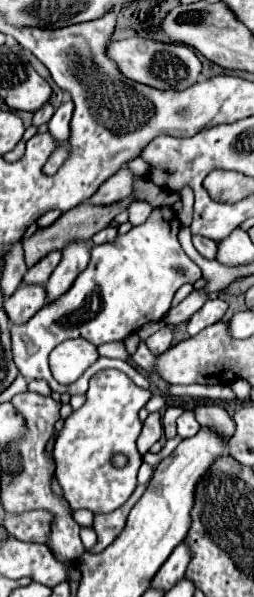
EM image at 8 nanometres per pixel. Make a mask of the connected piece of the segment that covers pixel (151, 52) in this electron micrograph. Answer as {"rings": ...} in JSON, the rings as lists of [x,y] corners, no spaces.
{"rings":[[[127,38],[121,42],[111,42],[107,46],[107,56],[117,64],[121,74],[133,82],[157,88],[157,90],[185,90],[199,80],[201,62],[189,46],[173,42],[157,42],[149,38]]]}

